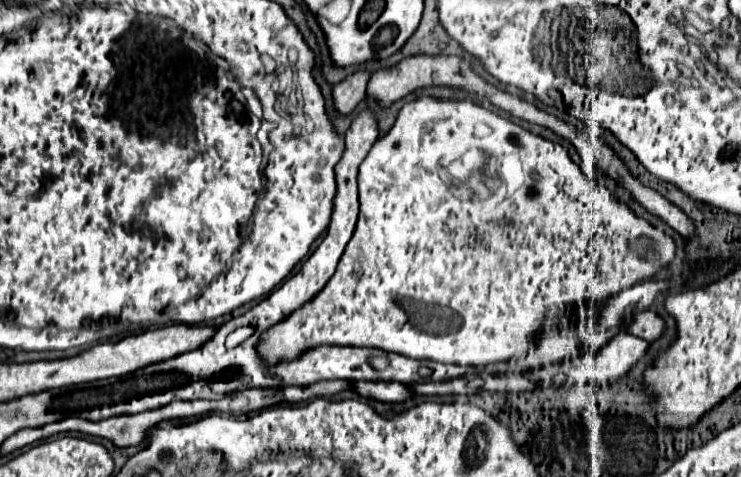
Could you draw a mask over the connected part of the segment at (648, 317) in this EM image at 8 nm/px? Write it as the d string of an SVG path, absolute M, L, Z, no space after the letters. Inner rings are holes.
M644 311L644 313L638 313L630 325L628 325L628 333L640 337L640 339L646 339L646 341L656 341L664 335L666 331L666 323L664 319L654 313L654 311Z

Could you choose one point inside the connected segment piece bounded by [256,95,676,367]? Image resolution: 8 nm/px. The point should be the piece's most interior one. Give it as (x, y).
(414, 235)

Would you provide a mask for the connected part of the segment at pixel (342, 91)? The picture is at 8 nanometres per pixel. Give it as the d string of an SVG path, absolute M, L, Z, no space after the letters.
M356 71L348 75L344 81L334 85L334 107L346 115L350 113L364 97L366 97L366 87L370 81L368 71Z

